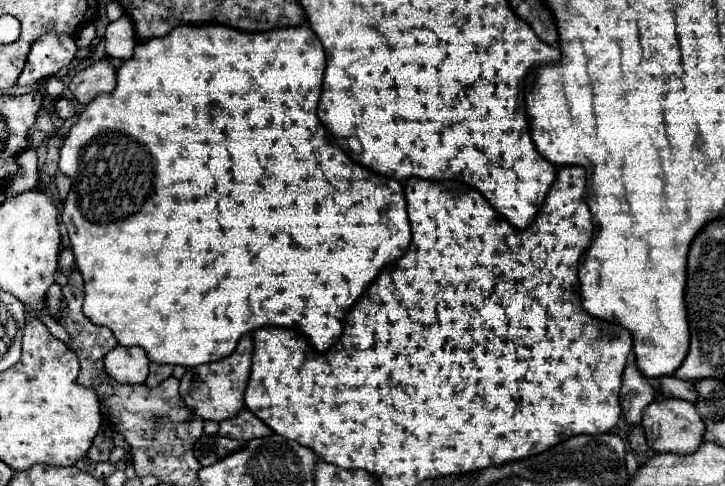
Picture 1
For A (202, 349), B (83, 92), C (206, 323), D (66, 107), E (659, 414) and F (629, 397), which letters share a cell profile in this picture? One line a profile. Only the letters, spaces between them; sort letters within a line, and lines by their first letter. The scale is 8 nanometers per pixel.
A C
B
D
E
F

